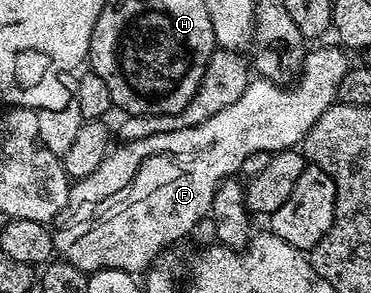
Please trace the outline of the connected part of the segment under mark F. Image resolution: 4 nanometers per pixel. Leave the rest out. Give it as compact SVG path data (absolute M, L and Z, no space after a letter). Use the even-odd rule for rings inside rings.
M340 48L337 49L306 52L299 69L301 82L297 89L281 89L285 87L278 87L268 79L250 80L243 95L239 95L239 99L235 99L231 107L219 111L219 115L207 119L207 123L197 125L197 133L201 133L201 149L205 149L205 153L185 153L185 157L181 157L181 153L169 153L169 161L161 161L160 158L151 163L145 161L145 169L137 173L139 183L145 185L145 195L141 195L141 201L131 209L109 209L109 213L105 213L101 221L93 221L93 225L89 225L89 221L81 221L81 225L69 225L65 233L54 232L53 247L56 256L86 275L97 273L101 269L118 269L132 275L148 270L156 262L153 260L164 251L165 245L183 240L204 217L206 220L210 216L212 200L215 199L219 183L230 175L240 174L243 159L247 155L259 151L277 155L280 149L289 149L292 145L300 146L304 142L307 131L311 131L314 123L337 101L339 83L349 73L349 61L344 57L346 54Z

